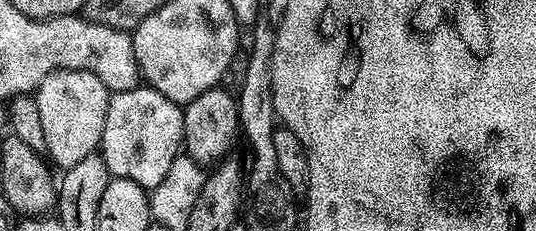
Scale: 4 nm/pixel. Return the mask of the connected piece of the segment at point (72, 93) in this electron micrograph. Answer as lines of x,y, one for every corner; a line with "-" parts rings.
53,71
40,81
33,96
36,109
40,109
46,151
55,168
74,167
101,148
111,94
96,73
87,71

